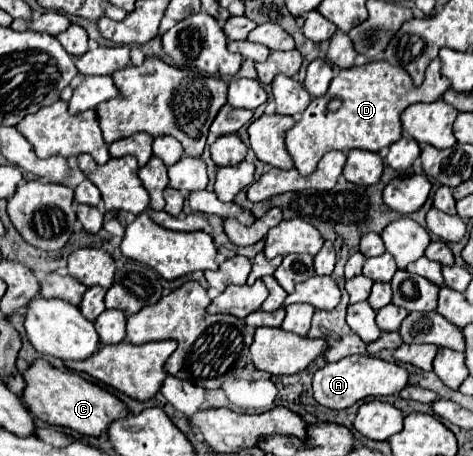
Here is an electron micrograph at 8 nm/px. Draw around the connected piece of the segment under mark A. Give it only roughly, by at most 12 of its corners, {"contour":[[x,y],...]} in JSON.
{"contour":[[349,355],[313,375],[319,405],[341,411],[395,395],[407,371]]}

